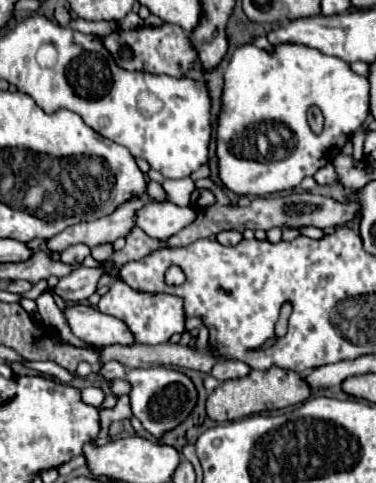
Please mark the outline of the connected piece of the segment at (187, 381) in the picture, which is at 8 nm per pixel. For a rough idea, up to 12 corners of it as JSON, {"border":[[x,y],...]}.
{"border":[[109,360],[103,378],[129,382],[131,412],[153,438],[197,404],[193,380],[173,368],[129,370]]}

